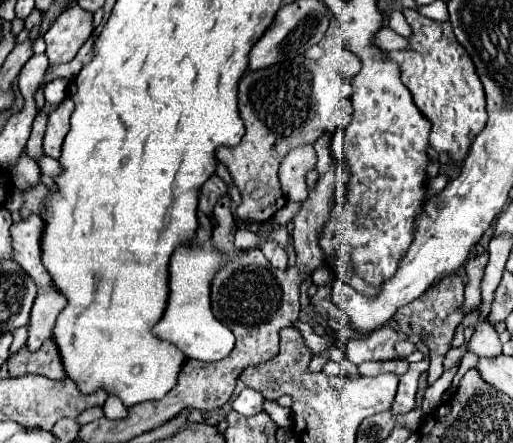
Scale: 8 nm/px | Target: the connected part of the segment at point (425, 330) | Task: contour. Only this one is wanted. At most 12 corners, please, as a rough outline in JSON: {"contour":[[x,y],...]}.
{"contour":[[448,275],[392,317],[430,349],[428,386],[464,319],[464,281]]}

